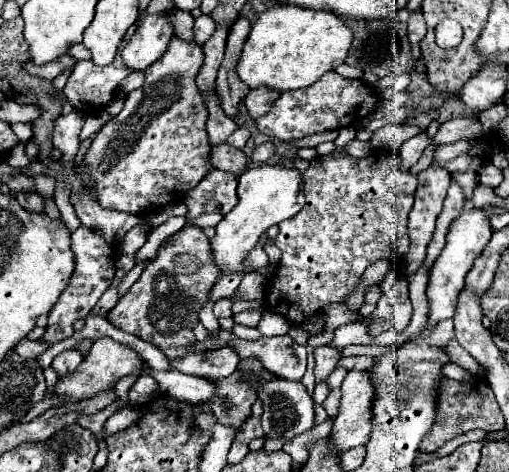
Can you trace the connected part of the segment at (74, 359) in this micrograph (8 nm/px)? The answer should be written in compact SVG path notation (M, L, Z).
M67 350L67 352L61 352L59 356L55 356L53 360L53 368L55 372L61 376L61 374L69 374L69 370L75 370L79 364L83 362L83 354L79 350Z

